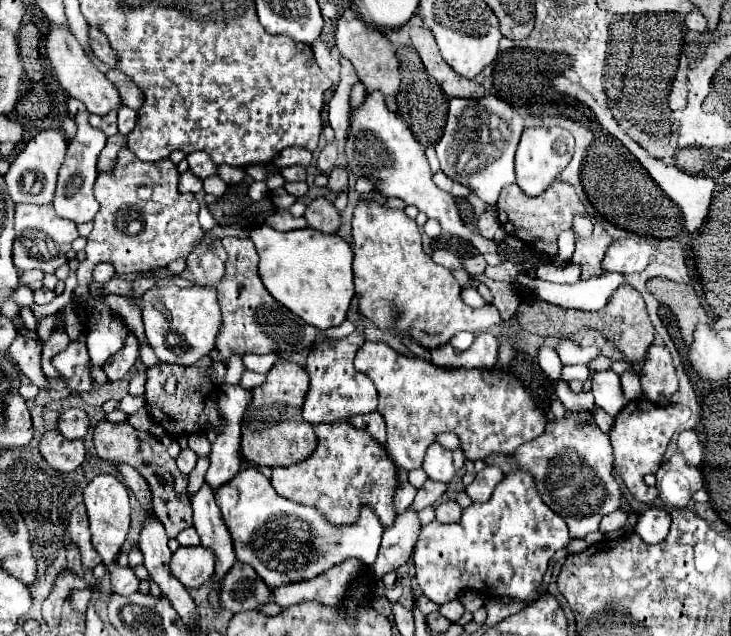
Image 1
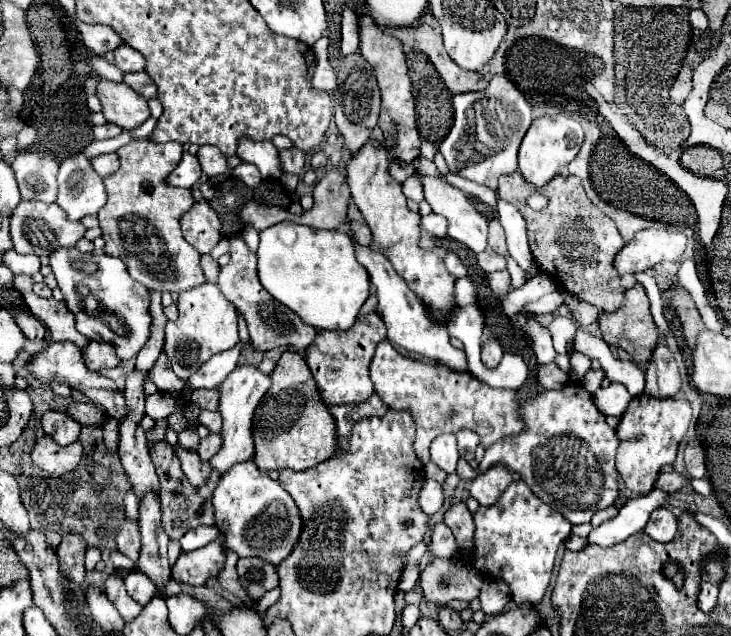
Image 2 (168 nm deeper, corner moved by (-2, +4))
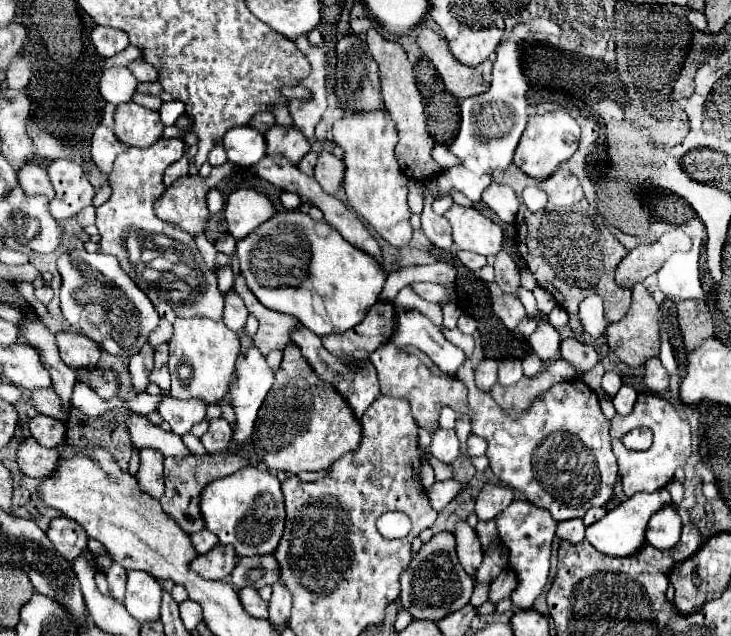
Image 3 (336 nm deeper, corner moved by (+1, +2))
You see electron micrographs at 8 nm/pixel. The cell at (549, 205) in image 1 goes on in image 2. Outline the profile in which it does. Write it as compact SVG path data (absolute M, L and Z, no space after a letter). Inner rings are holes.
M519 172L499 178L499 196L511 202L527 220L529 246L537 266L555 278L557 286L567 294L595 304L603 312L615 312L625 296L621 278L613 266L615 254L625 246L615 222L605 216L585 194L577 176L555 176L549 184L537 188L529 184ZM539 192L549 198L549 206L535 212L527 206L527 196Z

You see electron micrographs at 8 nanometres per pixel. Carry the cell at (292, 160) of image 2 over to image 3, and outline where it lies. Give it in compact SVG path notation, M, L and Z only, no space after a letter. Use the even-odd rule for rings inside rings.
M274 124L266 134L266 144L270 156L282 156L294 166L310 152L310 144L298 126L282 128Z

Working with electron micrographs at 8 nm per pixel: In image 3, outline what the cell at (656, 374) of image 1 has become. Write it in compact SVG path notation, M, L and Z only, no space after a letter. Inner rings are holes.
M650 358L646 364L644 364L644 384L650 392L654 394L662 394L668 390L670 386L670 376L666 372L666 368L662 366L660 358Z

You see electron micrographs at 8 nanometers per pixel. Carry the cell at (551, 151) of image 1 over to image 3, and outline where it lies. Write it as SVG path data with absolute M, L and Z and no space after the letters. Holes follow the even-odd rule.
M546 112L530 116L528 126L524 130L524 138L520 138L520 146L514 154L514 164L528 176L536 180L544 180L552 176L562 162L566 162L578 148L580 140L580 126L578 122L566 112Z

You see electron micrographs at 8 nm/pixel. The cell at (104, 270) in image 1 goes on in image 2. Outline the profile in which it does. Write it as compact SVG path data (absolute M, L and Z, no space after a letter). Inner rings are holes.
M59 248L57 252L53 252L49 260L57 284L63 292L65 304L69 312L75 314L75 328L89 340L113 344L121 362L137 356L137 352L143 348L151 334L149 328L153 318L149 312L149 290L143 288L143 284L131 280L123 260L115 256L97 256L93 252L73 252L85 262L83 270L73 270L71 274L67 272L67 248ZM87 298L93 298L97 302L97 308L95 312L91 312L91 316L87 316L87 310L83 316L83 302Z

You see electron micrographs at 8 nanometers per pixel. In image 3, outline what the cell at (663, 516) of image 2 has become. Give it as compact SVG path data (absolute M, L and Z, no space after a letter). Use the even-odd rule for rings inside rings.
M668 506L668 508L652 514L648 528L646 528L646 542L652 544L654 548L668 550L668 548L676 546L676 542L680 538L680 530L682 530L680 516L674 510L674 506Z

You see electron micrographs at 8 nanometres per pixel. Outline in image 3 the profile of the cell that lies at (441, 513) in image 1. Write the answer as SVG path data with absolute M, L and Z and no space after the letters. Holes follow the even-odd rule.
M458 520L456 530L454 530L454 538L456 538L456 554L458 554L458 560L460 560L462 568L470 576L474 576L476 568L482 562L482 554L484 554L476 532L468 526L466 520Z

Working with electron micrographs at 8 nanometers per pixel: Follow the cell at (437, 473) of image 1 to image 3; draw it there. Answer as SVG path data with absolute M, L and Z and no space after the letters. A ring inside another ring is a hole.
M436 430L432 434L432 444L428 448L428 452L444 462L444 464L452 464L458 456L460 456L460 444L458 444L458 438L456 438L456 432L454 430Z

